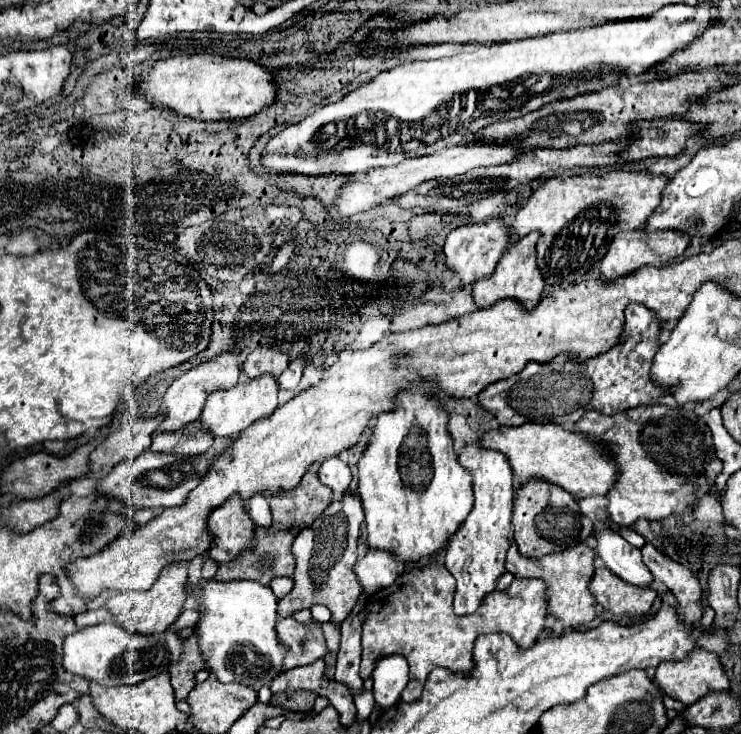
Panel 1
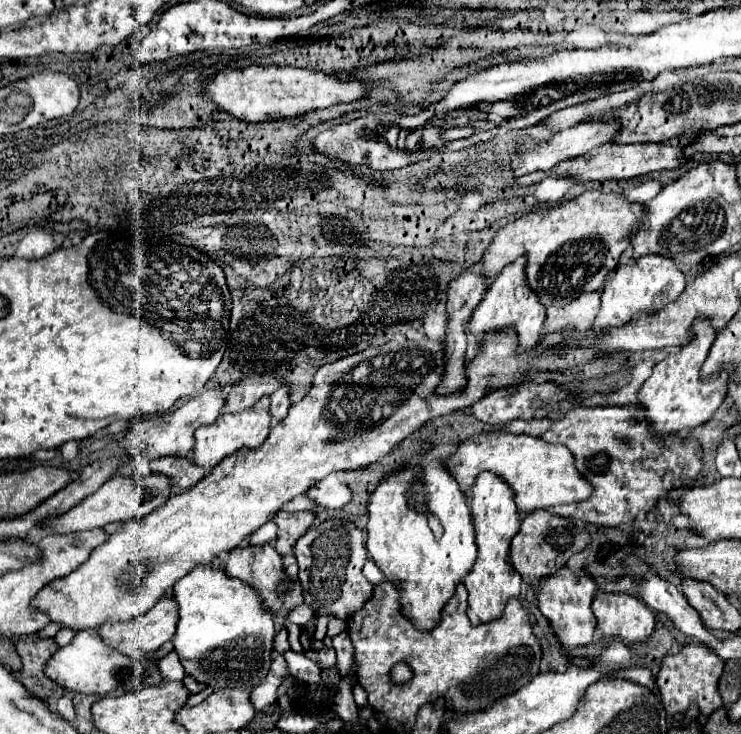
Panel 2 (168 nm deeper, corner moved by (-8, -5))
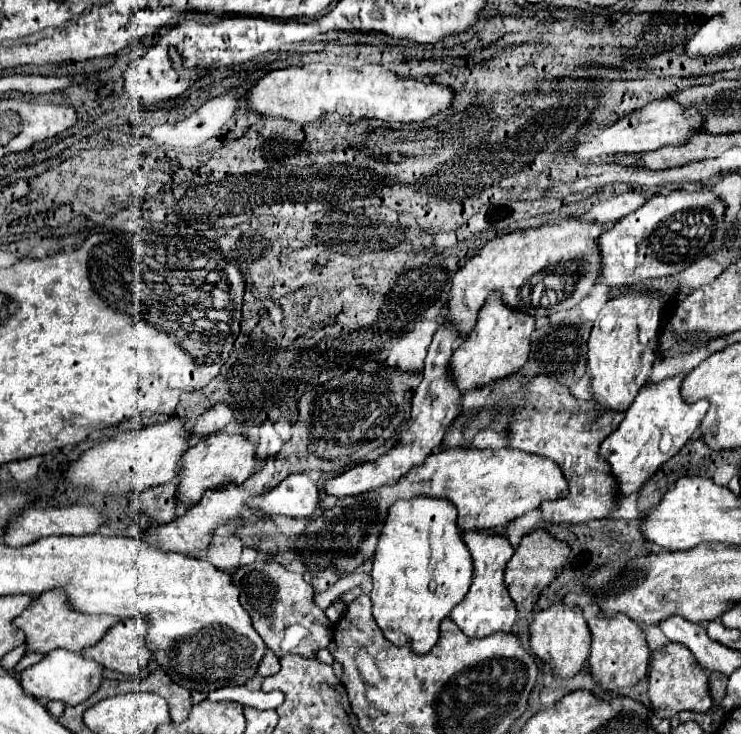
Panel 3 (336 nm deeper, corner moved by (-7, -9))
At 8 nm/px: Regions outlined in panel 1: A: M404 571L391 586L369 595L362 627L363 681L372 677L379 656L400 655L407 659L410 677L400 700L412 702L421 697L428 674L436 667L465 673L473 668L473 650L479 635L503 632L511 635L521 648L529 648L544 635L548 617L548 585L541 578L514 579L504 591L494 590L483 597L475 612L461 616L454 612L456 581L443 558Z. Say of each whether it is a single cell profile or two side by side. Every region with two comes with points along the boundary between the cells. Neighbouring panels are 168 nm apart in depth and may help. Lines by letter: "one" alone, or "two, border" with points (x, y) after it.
A: one

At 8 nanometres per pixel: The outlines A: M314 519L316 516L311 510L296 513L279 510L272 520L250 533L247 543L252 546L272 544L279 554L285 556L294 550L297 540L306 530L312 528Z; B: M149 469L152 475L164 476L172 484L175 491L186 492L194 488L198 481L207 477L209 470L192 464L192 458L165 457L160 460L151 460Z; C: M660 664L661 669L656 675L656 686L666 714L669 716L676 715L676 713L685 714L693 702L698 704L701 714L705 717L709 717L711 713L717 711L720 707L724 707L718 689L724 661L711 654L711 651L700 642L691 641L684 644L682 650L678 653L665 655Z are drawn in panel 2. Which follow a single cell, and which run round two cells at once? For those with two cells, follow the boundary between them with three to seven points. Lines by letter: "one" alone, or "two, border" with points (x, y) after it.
A: two, border (272, 520), (277, 527), (273, 545)
B: one
C: one

